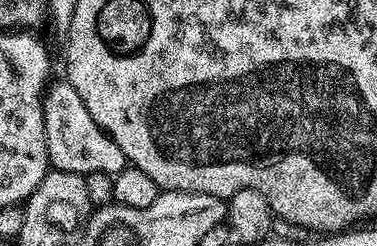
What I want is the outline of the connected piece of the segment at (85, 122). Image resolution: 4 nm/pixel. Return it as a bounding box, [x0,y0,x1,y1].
[41,80,127,175]

